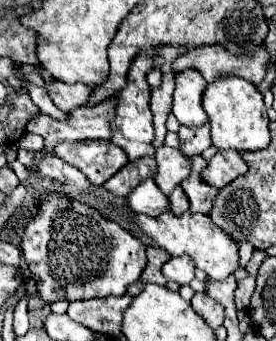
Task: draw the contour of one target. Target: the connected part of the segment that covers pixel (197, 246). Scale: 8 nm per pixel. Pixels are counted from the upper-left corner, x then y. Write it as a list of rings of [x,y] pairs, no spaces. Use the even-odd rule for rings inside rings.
[[[171,211],[159,215],[159,217],[149,217],[149,215],[133,215],[133,225],[137,225],[147,237],[153,239],[155,245],[163,247],[167,253],[175,255],[189,255],[199,269],[203,269],[211,279],[223,281],[229,275],[239,271],[239,243],[223,229],[219,229],[209,215],[203,213],[183,213],[183,215],[173,215]]]

